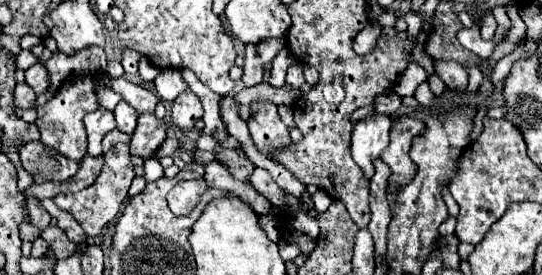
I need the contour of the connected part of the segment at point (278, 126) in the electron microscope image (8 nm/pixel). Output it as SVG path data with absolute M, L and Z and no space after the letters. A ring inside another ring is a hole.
M256 100L250 104L250 118L246 124L256 148L266 156L290 144L288 126L280 120L278 108L270 100Z

